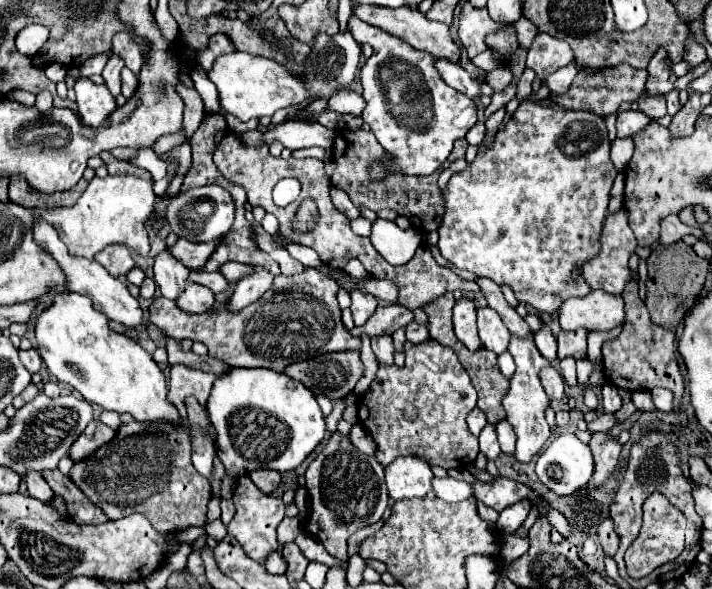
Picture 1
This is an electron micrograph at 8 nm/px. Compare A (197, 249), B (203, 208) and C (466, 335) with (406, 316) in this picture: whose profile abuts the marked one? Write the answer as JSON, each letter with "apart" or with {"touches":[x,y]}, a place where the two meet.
{"A":"apart","B":"apart","C":"apart"}

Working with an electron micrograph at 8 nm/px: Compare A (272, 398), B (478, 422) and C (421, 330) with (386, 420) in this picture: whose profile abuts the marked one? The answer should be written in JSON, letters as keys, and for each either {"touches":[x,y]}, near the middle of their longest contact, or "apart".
{"A":"apart","B":{"touches":[467,423]},"C":{"touches":[422,341]}}

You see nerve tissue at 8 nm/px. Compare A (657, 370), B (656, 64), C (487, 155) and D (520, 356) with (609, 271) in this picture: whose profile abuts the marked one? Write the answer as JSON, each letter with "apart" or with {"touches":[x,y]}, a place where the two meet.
{"A":{"touches":[625,285]},"B":"apart","C":{"touches":[593,257]},"D":"apart"}

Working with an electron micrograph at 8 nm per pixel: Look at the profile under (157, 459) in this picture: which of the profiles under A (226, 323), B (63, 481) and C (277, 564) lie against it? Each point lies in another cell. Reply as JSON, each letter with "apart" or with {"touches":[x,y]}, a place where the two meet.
{"A":"apart","B":{"touches":[87,497]},"C":"apart"}

